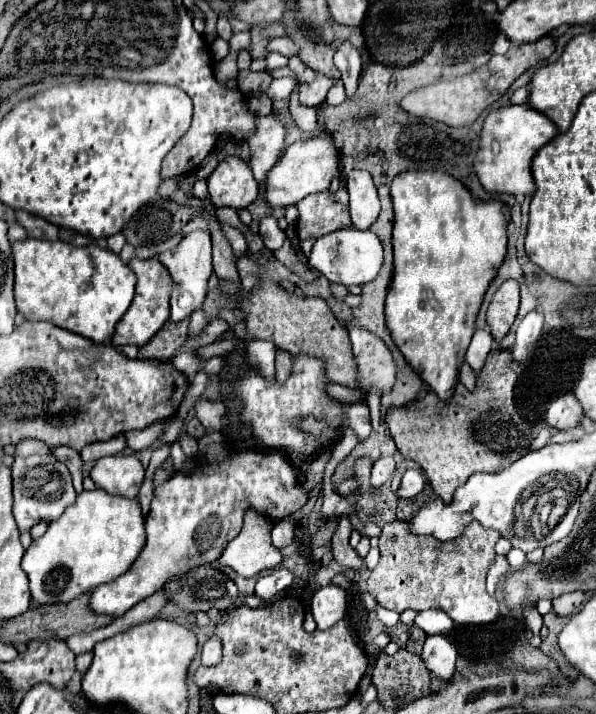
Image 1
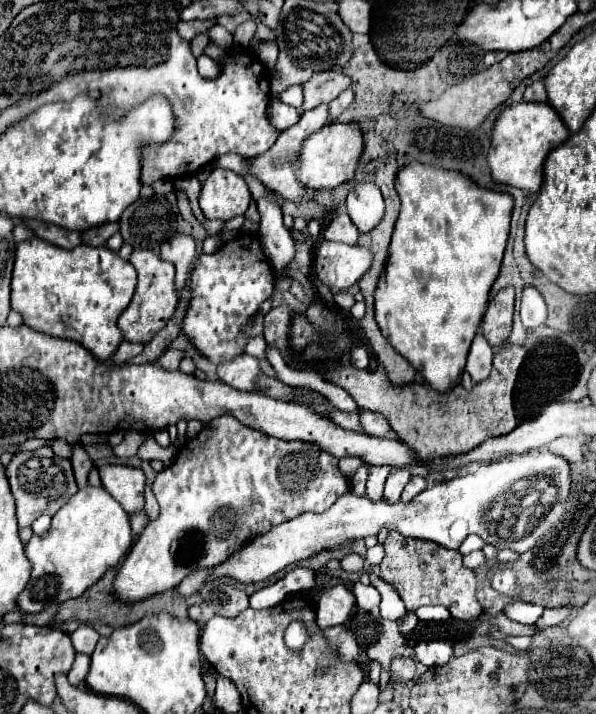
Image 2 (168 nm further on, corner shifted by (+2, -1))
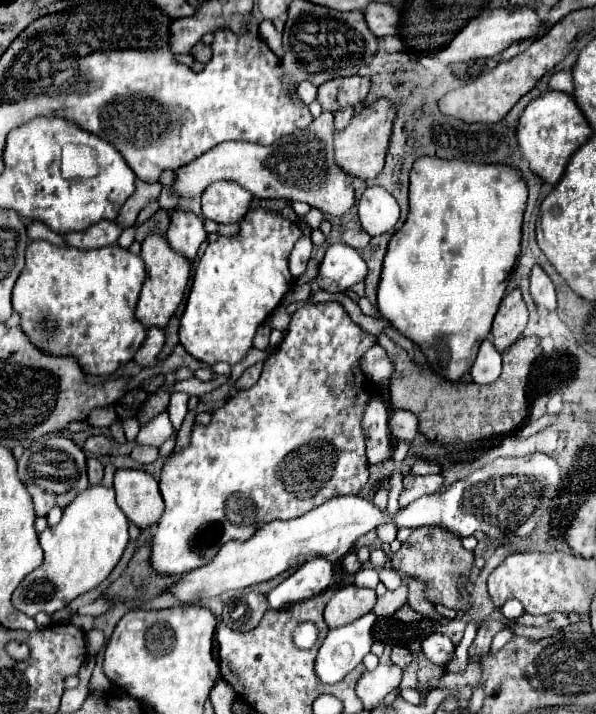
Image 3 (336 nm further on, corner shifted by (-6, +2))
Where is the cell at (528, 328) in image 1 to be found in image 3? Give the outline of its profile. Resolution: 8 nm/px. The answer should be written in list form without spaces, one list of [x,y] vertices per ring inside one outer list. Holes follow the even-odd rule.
[[[540,266],[532,268],[530,274],[530,296],[534,300],[534,304],[546,312],[554,312],[556,310],[556,292],[554,292],[554,284],[552,280],[544,274],[544,270]]]

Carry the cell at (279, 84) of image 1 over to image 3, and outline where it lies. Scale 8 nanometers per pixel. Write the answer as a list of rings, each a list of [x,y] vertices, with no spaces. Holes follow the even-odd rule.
[[[302,82],[300,86],[298,86],[298,90],[296,90],[296,94],[298,94],[298,98],[304,102],[304,104],[310,104],[310,102],[314,102],[316,100],[316,86],[312,86],[310,82]]]

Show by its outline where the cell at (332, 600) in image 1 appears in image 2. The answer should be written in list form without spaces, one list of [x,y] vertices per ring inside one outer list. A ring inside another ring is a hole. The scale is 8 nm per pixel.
[[[334,585],[326,589],[316,609],[316,621],[320,629],[342,625],[350,617],[354,605],[356,605],[356,597],[344,585]]]

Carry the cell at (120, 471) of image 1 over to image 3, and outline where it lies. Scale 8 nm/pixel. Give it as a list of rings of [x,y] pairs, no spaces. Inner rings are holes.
[[[132,468],[116,470],[114,490],[118,506],[138,528],[148,528],[160,520],[164,502],[158,482],[148,472]]]

